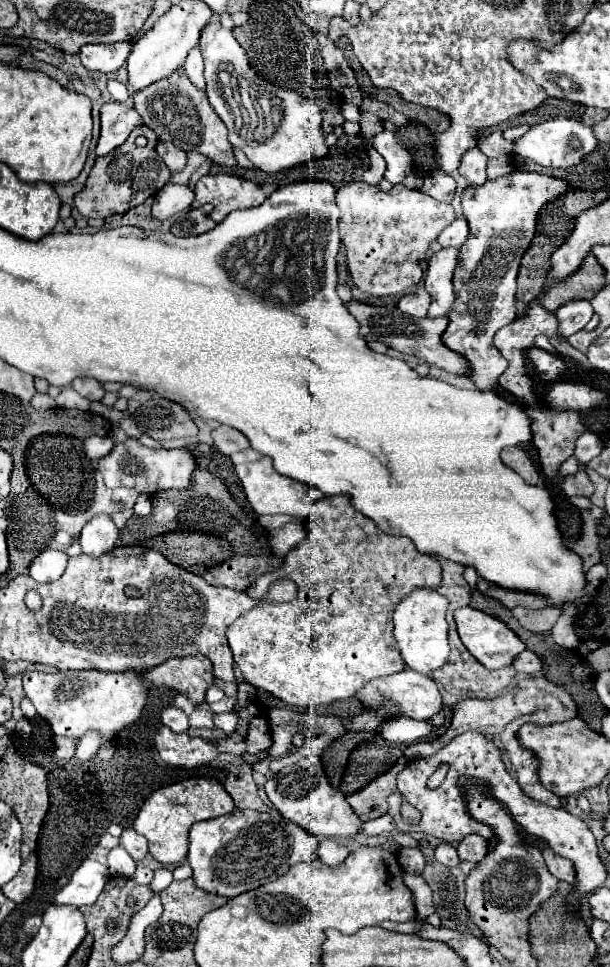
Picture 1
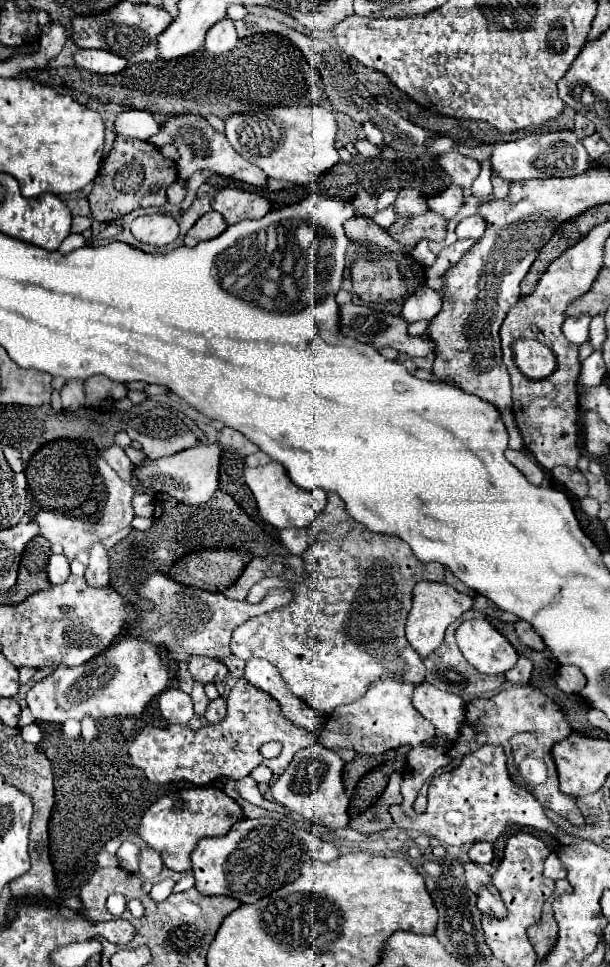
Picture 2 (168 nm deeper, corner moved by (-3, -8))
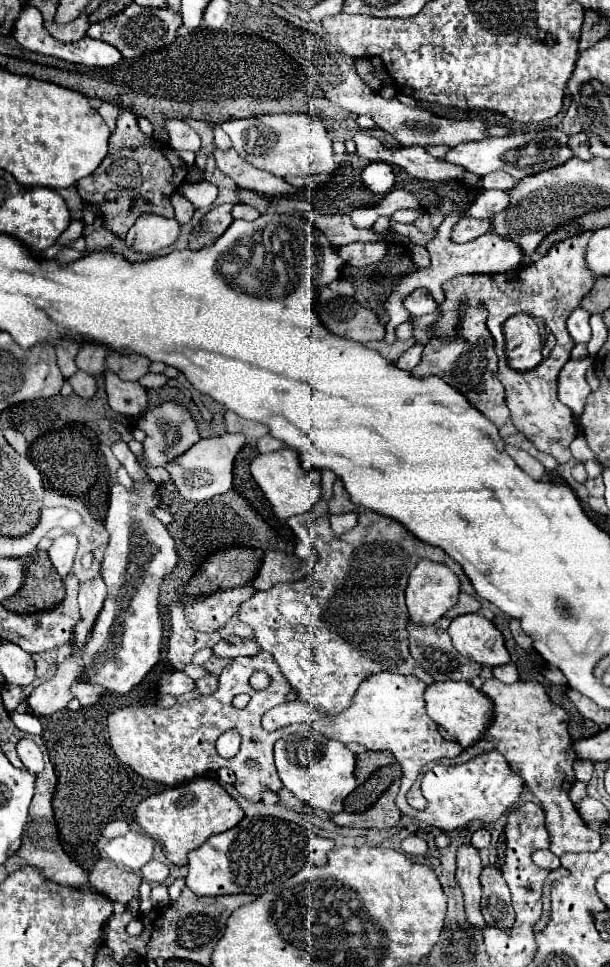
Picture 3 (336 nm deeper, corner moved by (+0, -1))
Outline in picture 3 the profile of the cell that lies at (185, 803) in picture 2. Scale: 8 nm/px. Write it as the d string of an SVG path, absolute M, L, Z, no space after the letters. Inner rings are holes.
M197 778L193 782L153 794L145 798L135 810L135 822L139 828L153 836L155 842L161 844L167 860L177 866L185 866L187 854L193 848L199 848L209 836L237 826L243 816L245 814L239 804L221 788L221 784L209 778Z

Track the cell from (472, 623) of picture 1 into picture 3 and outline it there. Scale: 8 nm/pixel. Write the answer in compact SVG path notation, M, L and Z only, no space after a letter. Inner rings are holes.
M481 614L457 616L447 632L457 652L481 666L495 668L509 662L501 632Z

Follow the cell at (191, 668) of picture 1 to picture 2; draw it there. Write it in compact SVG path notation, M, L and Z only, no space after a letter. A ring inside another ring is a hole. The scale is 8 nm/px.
M190 657L188 659L188 671L194 681L208 685L208 683L222 683L228 669L224 663L208 657Z

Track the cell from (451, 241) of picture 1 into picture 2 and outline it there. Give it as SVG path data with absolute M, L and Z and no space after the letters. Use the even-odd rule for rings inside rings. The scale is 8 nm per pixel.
M472 215L468 219L462 219L456 227L456 237L458 239L474 239L478 241L482 235L484 235L484 229L486 229L486 223L480 215Z

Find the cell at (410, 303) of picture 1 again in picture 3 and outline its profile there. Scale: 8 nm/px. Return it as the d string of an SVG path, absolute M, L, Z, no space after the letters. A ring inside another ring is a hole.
M415 290L405 298L405 308L411 312L411 316L423 316L423 314L435 312L439 304L427 290Z

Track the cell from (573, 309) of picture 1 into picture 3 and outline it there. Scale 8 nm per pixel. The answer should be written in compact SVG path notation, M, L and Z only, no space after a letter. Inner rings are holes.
M577 308L569 320L567 320L567 330L575 342L589 342L591 340L591 328L589 328L589 318L591 314L583 308Z

